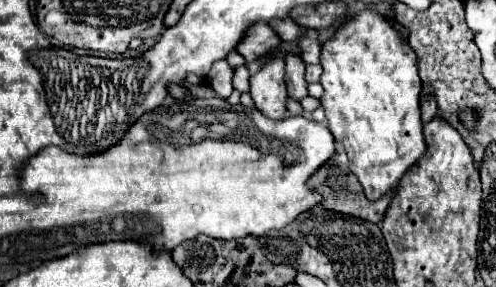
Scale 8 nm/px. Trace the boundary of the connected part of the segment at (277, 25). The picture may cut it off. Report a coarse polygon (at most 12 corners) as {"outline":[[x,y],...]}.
{"outline":[[291,19],[269,21],[277,35],[295,41],[303,33]]}

